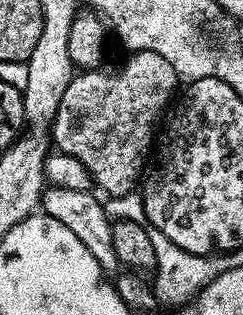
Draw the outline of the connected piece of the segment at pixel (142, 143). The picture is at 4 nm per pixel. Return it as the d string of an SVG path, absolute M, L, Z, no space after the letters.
M140 50L131 53L129 57L130 59L119 70L95 68L75 73L68 88L64 88L64 100L60 100L60 108L54 117L53 126L58 129L57 149L63 154L70 154L76 160L80 160L90 174L93 185L99 186L97 189L103 195L106 193L106 196L110 198L122 198L126 194L135 193L147 169L146 157L149 154L151 157L152 147L156 142L154 129L157 126L159 129L171 105L170 97L174 94L174 85L179 85L180 82L178 73L172 68L172 64L168 64L164 56L152 50Z

